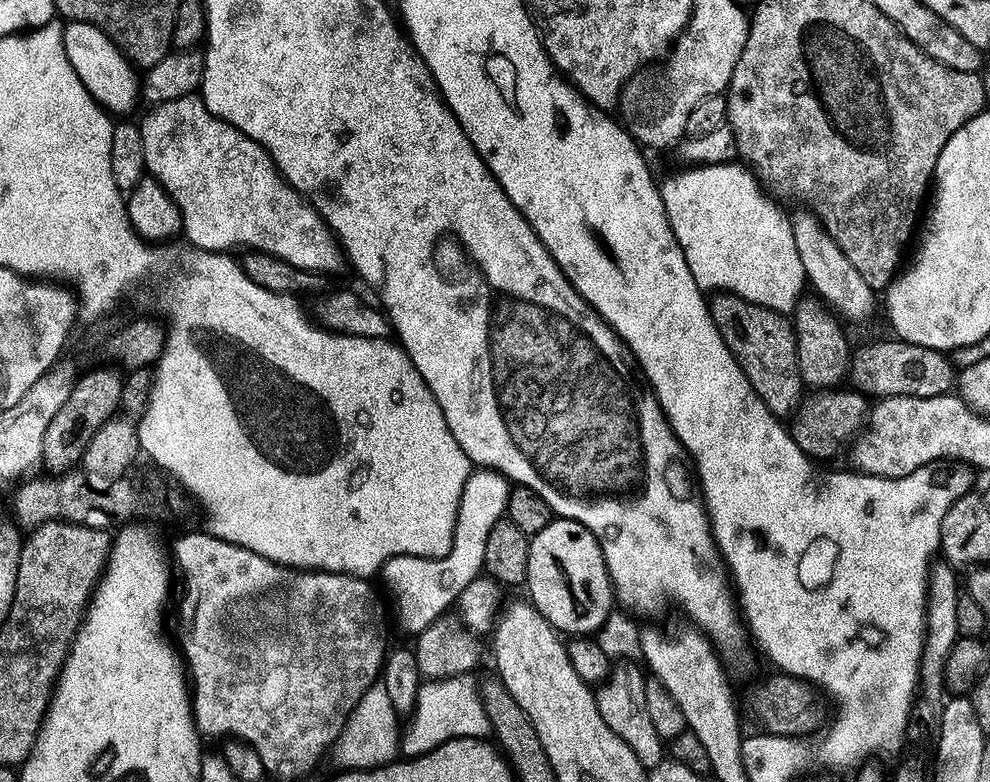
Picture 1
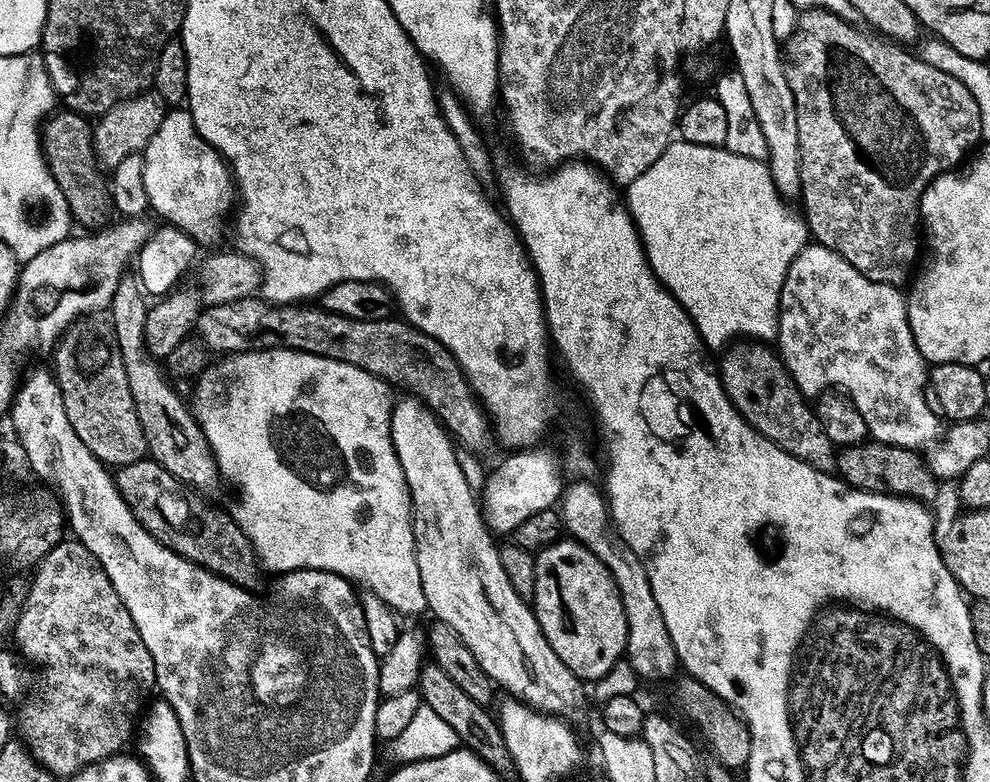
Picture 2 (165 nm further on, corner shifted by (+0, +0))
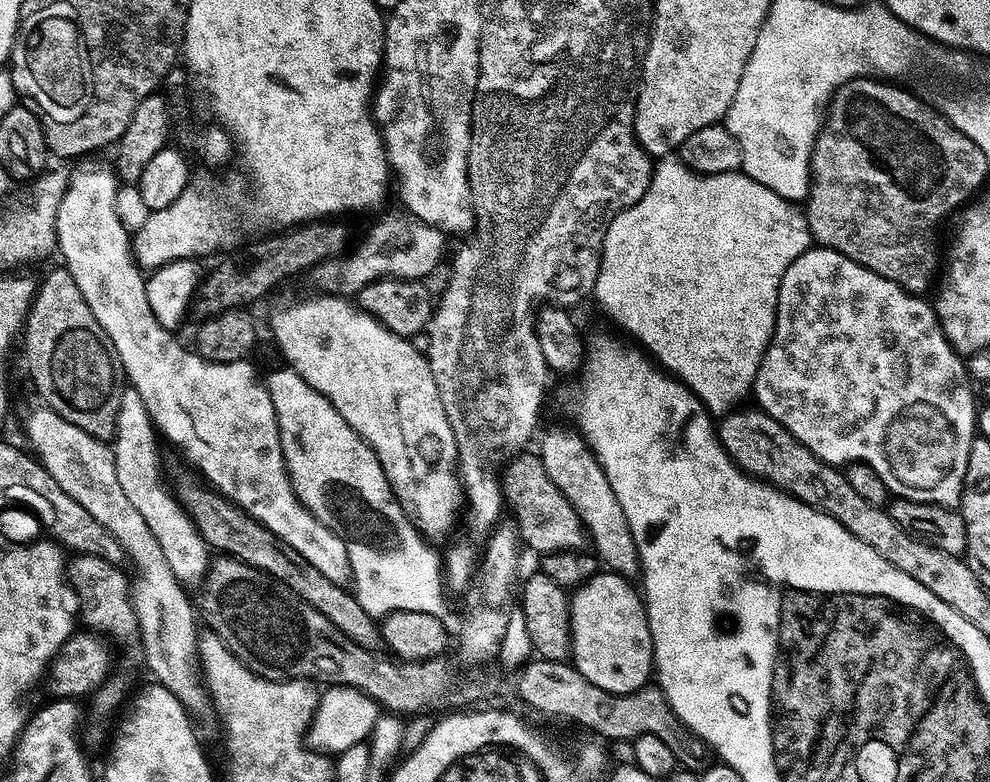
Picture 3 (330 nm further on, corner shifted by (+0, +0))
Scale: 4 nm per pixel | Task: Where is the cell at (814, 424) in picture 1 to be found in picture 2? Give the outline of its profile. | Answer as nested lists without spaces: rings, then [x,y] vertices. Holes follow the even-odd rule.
[[[875,442],[850,444],[839,449],[836,472],[845,484],[864,492],[884,492],[888,496],[903,496],[921,502],[932,502],[936,496],[938,478],[928,467],[925,457],[908,448]]]

